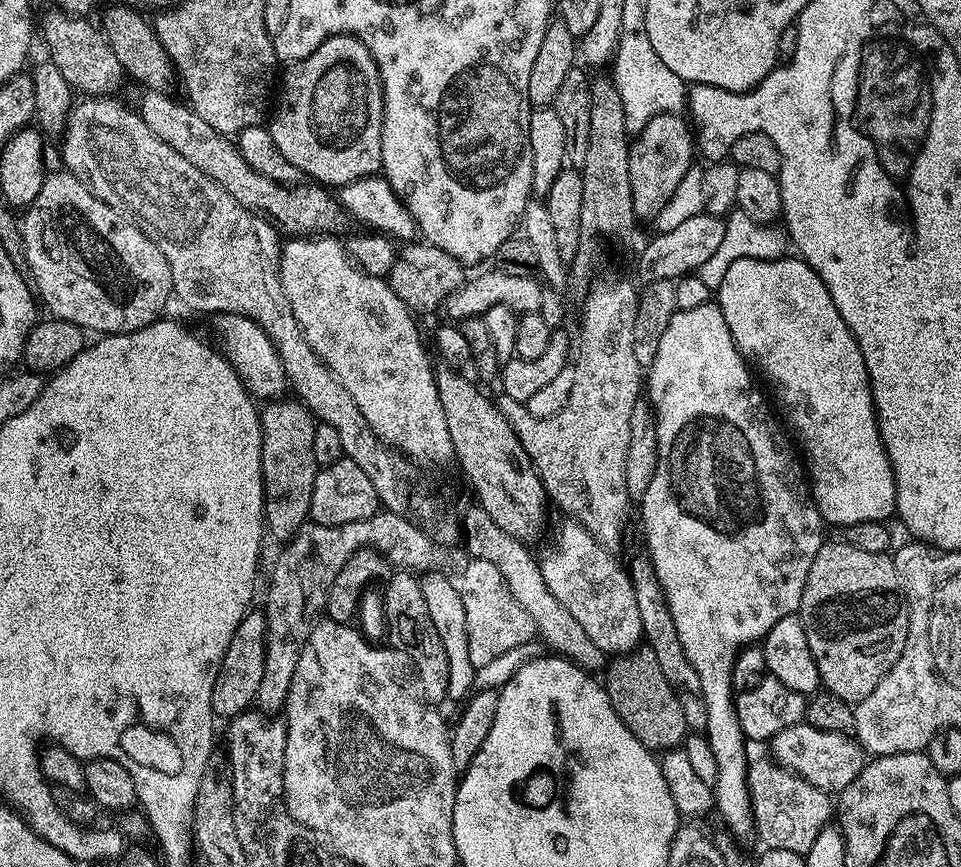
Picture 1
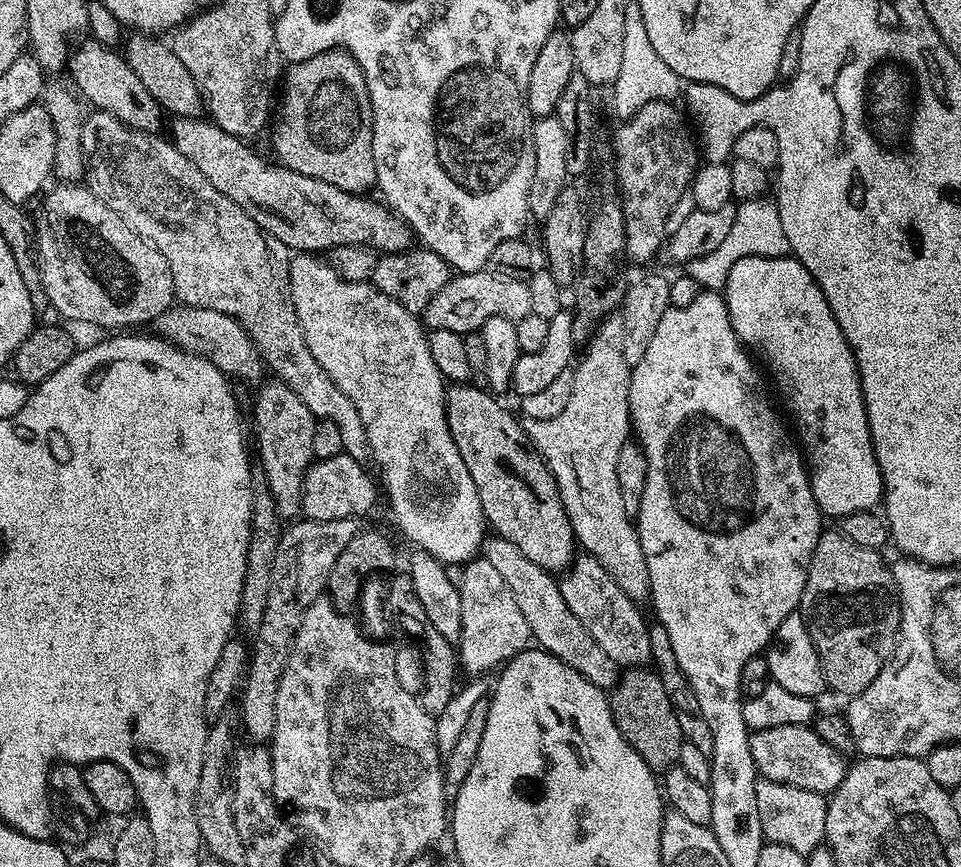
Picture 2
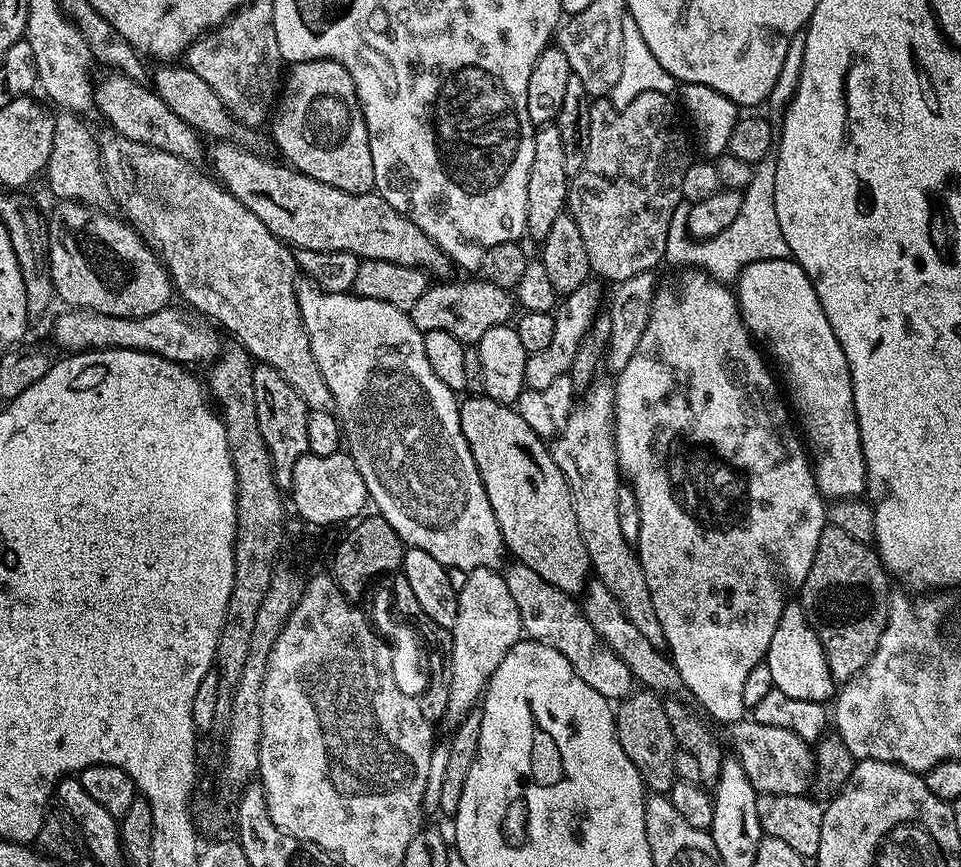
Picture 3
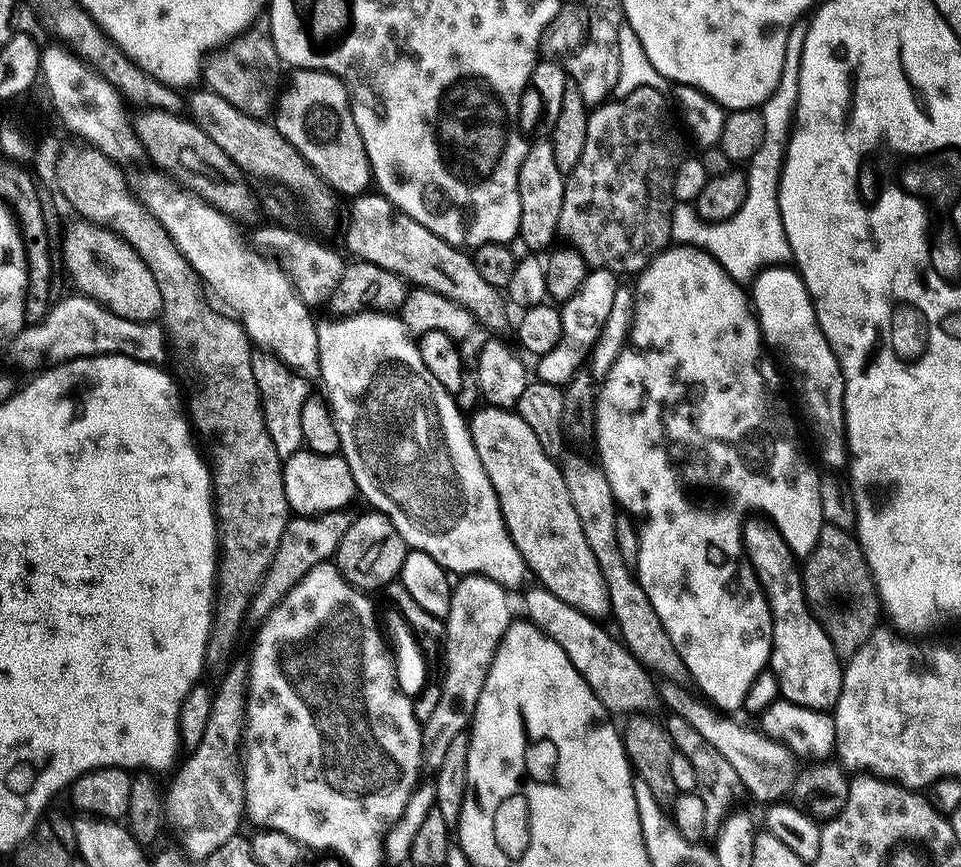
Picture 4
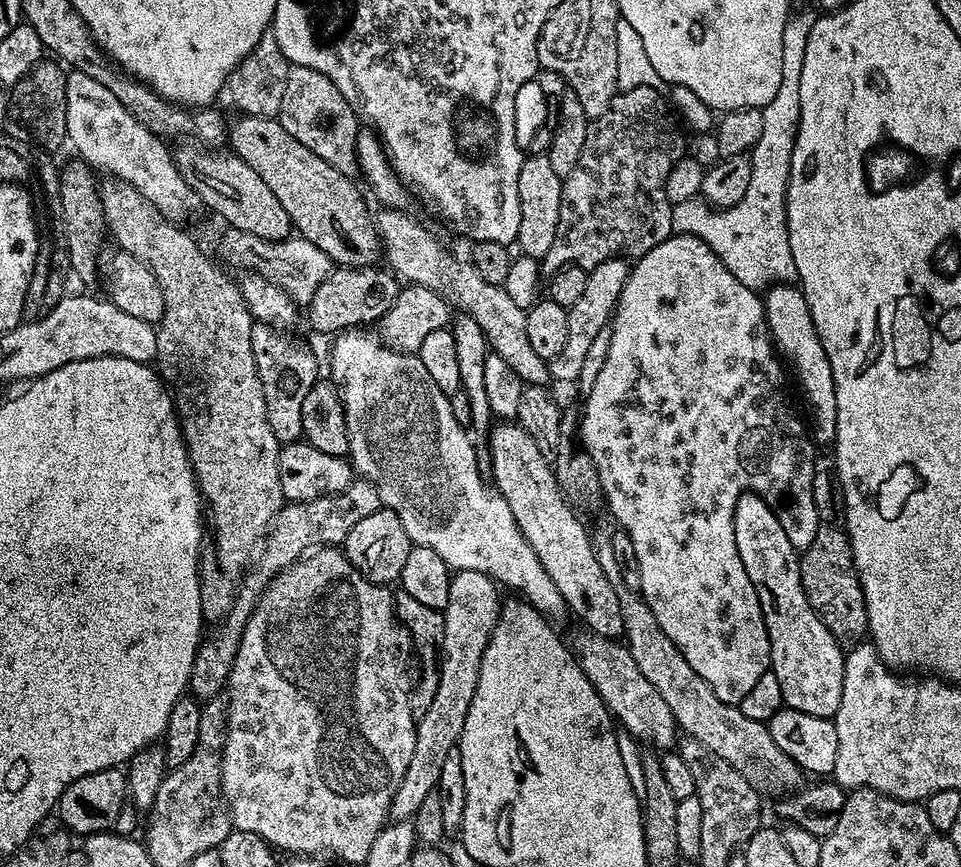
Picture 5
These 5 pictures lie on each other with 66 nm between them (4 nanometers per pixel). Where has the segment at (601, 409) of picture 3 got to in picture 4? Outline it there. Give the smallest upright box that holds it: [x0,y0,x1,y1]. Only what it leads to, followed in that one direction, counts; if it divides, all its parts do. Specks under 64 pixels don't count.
[562,456,688,681]

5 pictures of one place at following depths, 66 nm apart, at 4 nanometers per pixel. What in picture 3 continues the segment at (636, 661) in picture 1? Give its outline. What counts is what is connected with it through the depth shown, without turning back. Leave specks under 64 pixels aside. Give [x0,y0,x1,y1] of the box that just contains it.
[614,690,678,794]

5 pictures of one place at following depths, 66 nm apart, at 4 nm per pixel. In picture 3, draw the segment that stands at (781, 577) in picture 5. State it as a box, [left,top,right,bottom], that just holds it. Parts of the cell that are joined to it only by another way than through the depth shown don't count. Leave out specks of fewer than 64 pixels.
[766,602,838,704]

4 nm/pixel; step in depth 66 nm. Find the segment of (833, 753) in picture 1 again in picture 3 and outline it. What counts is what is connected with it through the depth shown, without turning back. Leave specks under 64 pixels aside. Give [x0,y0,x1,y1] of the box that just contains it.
[731,718,816,795]

